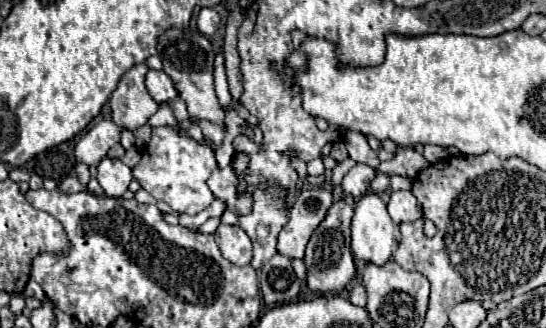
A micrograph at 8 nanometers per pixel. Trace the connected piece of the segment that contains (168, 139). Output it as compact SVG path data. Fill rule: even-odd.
M178 97L174 99L172 107L174 107L176 125L152 129L152 139L146 151L142 153L142 159L132 167L132 175L142 189L146 189L154 199L164 201L172 211L176 213L184 211L188 215L196 215L214 201L214 195L208 189L206 181L216 169L216 159L210 147L204 147L192 137L182 133L182 131L188 131L192 125L192 119L186 111L186 103Z

